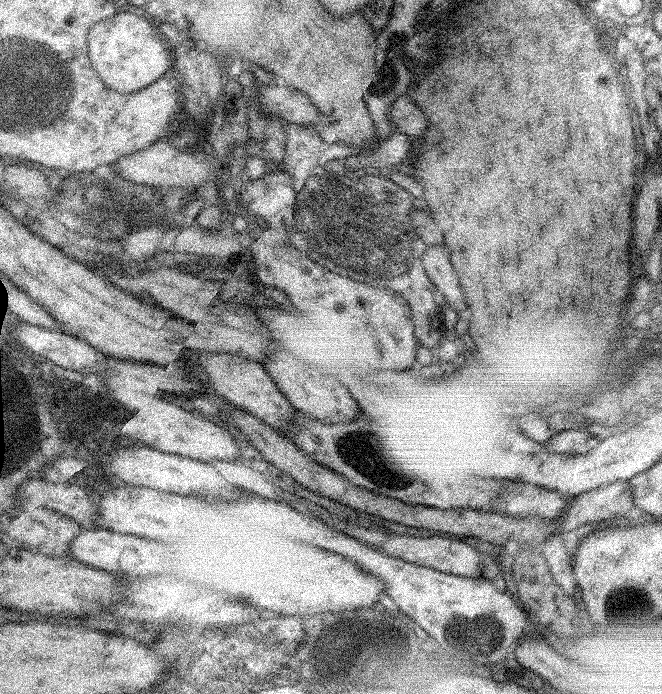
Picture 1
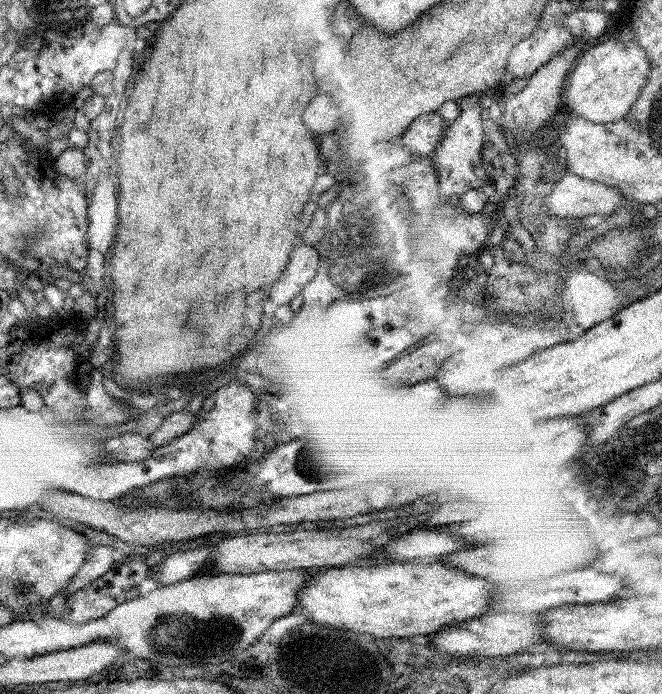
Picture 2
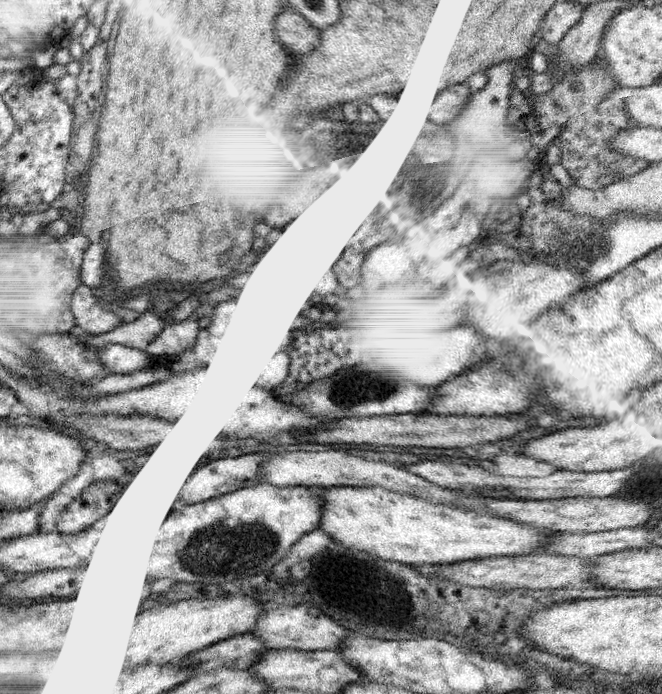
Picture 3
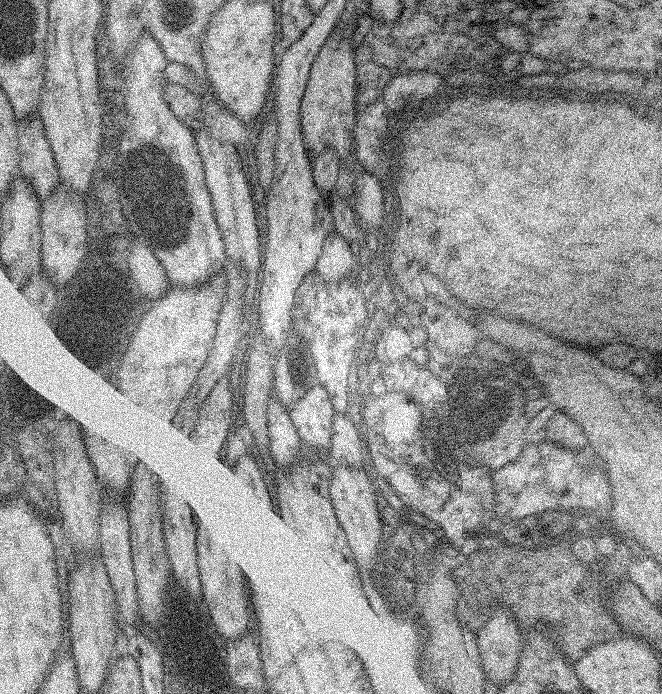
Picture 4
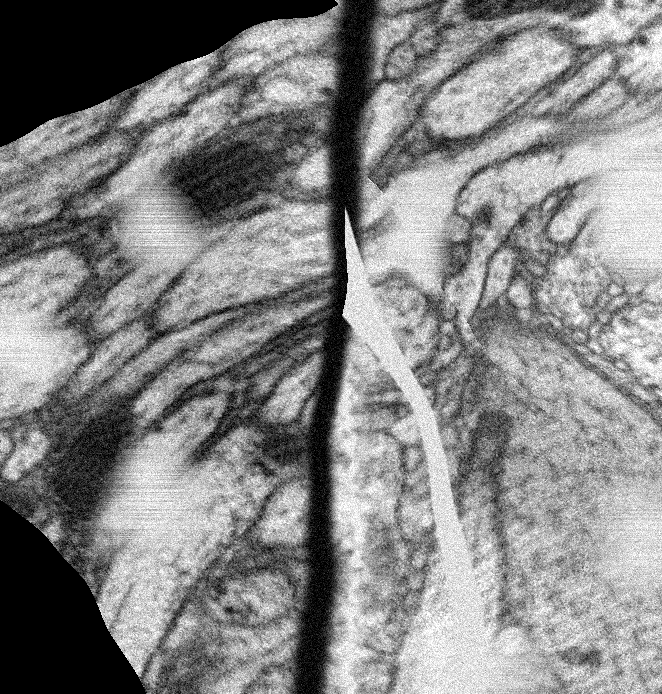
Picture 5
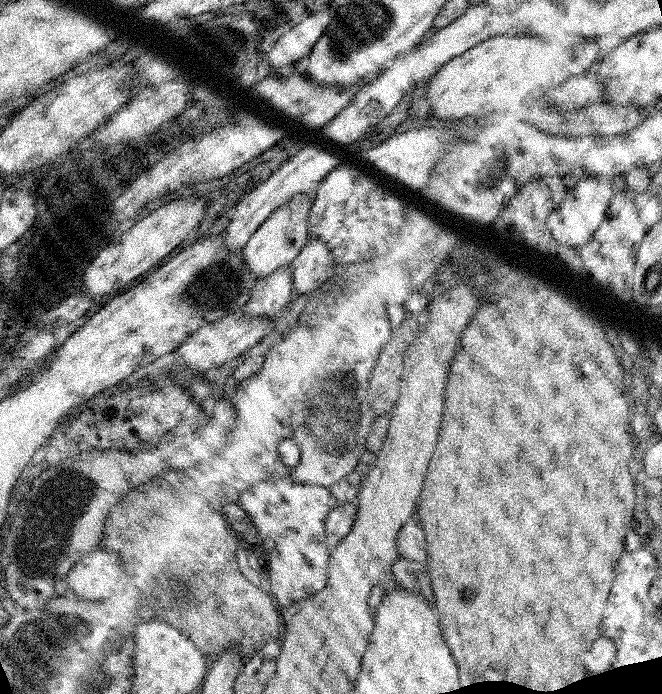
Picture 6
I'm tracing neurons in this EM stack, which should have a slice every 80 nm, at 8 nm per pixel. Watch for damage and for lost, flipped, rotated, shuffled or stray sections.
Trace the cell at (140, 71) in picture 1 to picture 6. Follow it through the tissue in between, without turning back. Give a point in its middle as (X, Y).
(168, 668)

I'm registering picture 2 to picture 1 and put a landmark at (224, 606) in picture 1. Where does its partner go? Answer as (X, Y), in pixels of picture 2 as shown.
(467, 635)

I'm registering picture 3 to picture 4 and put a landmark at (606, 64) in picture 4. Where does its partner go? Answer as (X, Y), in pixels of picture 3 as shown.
(68, 144)

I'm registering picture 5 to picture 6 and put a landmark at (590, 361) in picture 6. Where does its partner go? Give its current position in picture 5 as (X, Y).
(609, 409)

